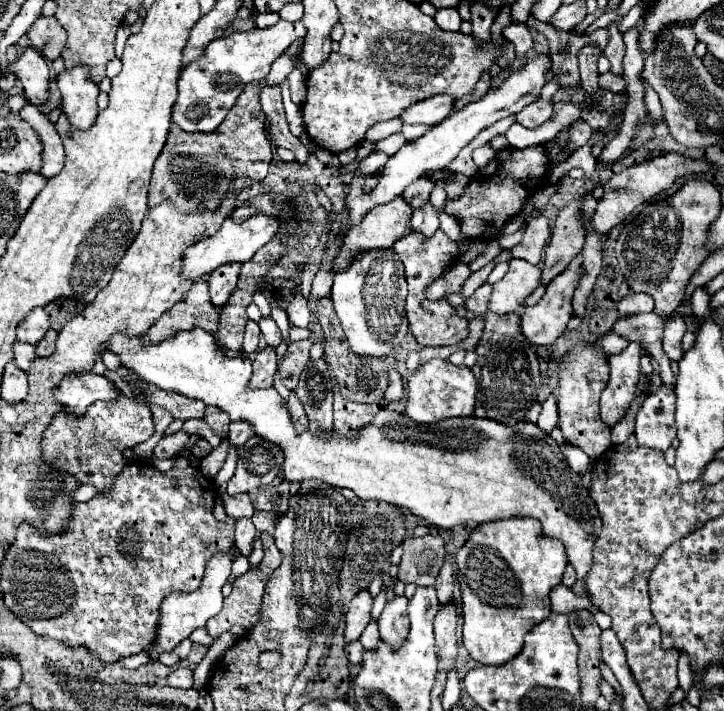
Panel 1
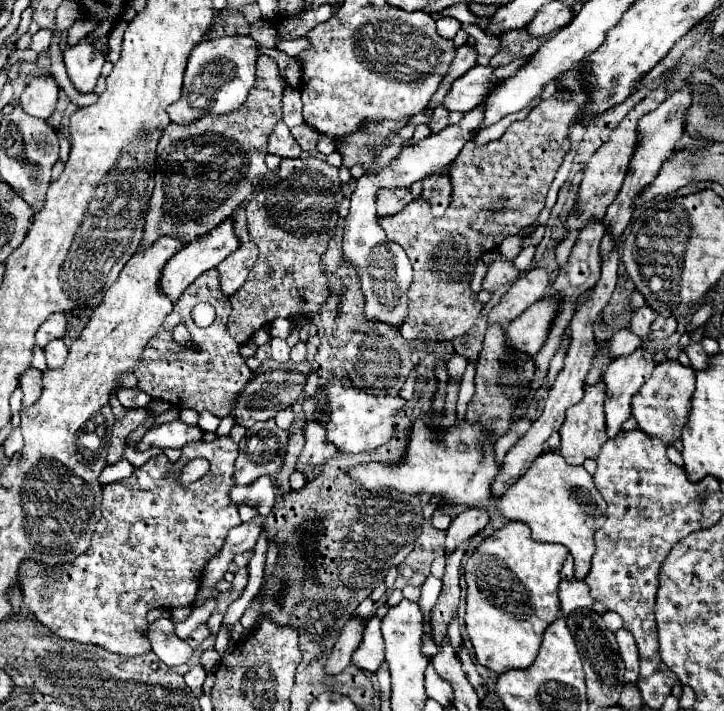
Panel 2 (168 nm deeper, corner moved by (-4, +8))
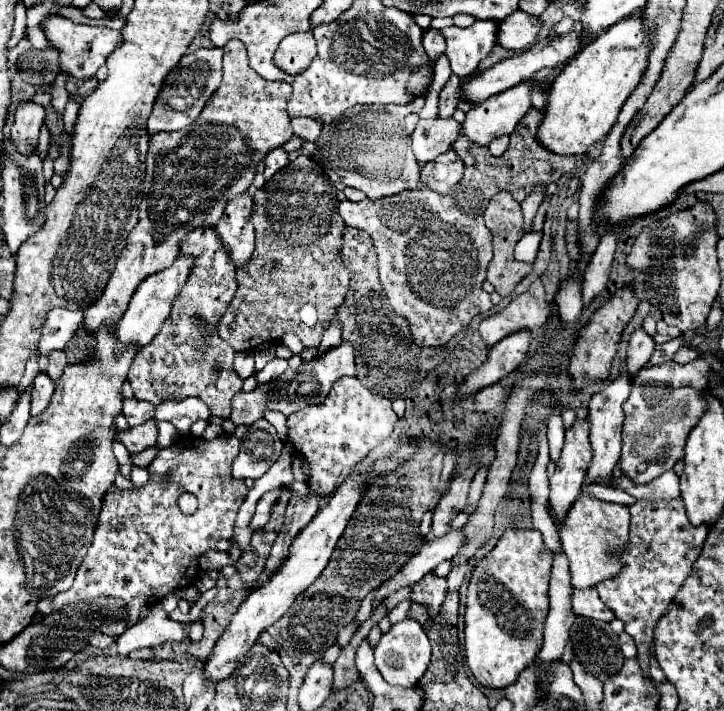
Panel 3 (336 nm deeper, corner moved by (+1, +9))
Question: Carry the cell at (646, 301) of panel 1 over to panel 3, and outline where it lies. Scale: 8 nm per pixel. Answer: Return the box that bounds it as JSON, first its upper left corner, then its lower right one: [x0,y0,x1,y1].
[626,328,654,376]

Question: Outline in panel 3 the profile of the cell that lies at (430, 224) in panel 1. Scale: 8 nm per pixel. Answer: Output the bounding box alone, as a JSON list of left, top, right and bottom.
[420,150,464,194]

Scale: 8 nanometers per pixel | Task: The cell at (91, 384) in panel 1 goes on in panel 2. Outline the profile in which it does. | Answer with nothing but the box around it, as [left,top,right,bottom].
[117,387,151,409]

